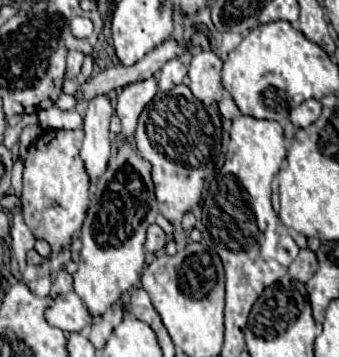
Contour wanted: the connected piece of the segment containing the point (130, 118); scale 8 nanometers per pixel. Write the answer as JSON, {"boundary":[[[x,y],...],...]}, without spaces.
{"boundary":[[[155,77],[131,83],[131,85],[127,85],[119,93],[115,111],[117,111],[119,119],[121,119],[121,133],[119,133],[119,137],[123,141],[133,137],[135,127],[137,127],[137,119],[139,119],[141,111],[145,109],[145,105],[155,97],[155,93],[157,93]]]}

